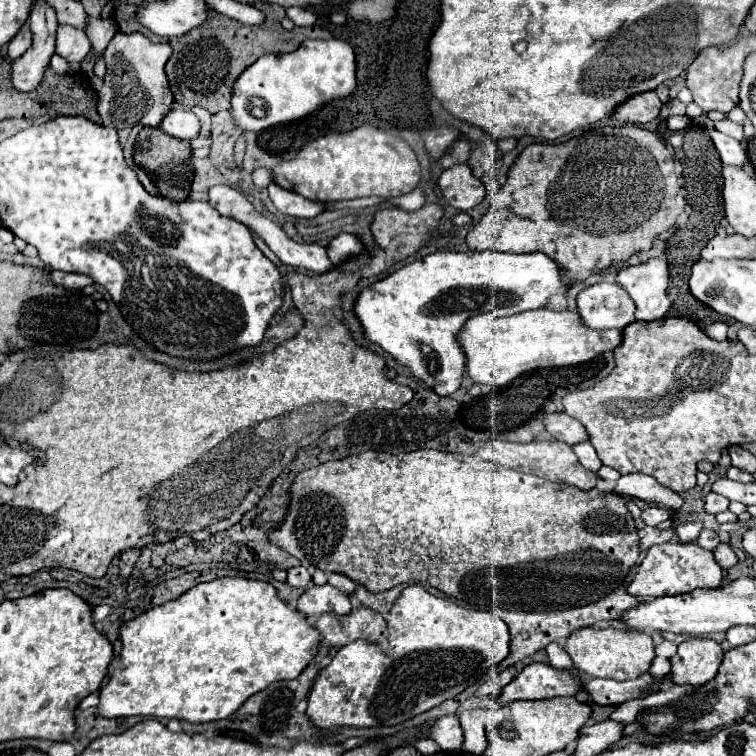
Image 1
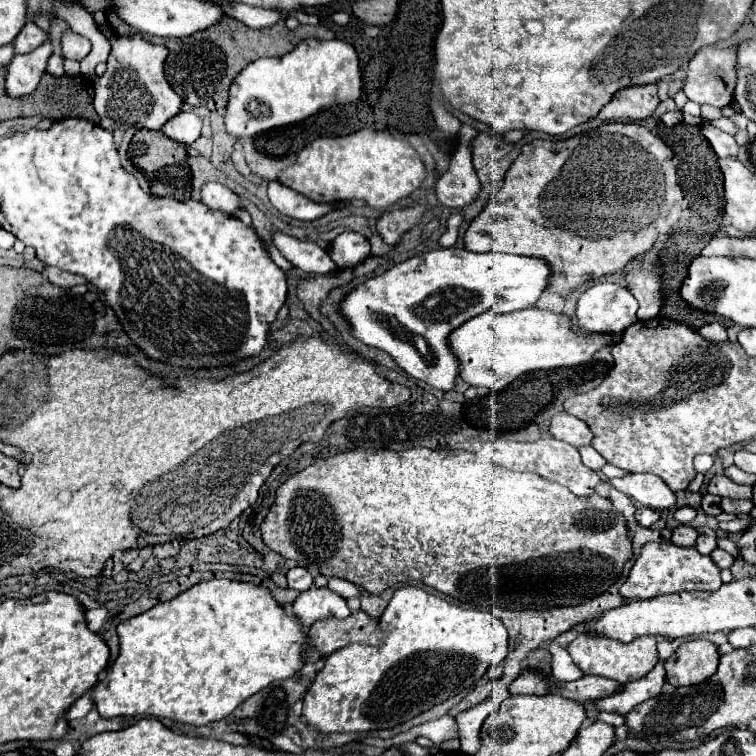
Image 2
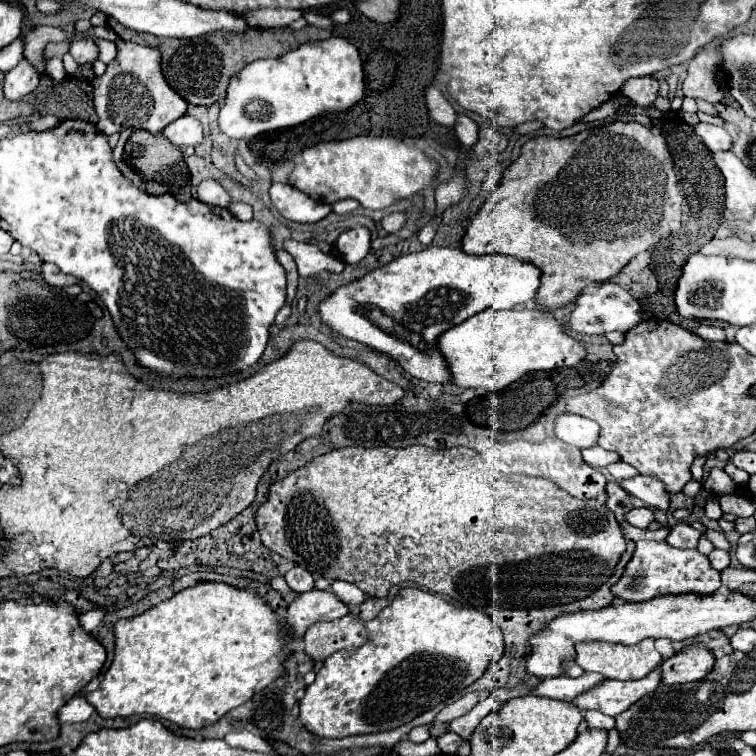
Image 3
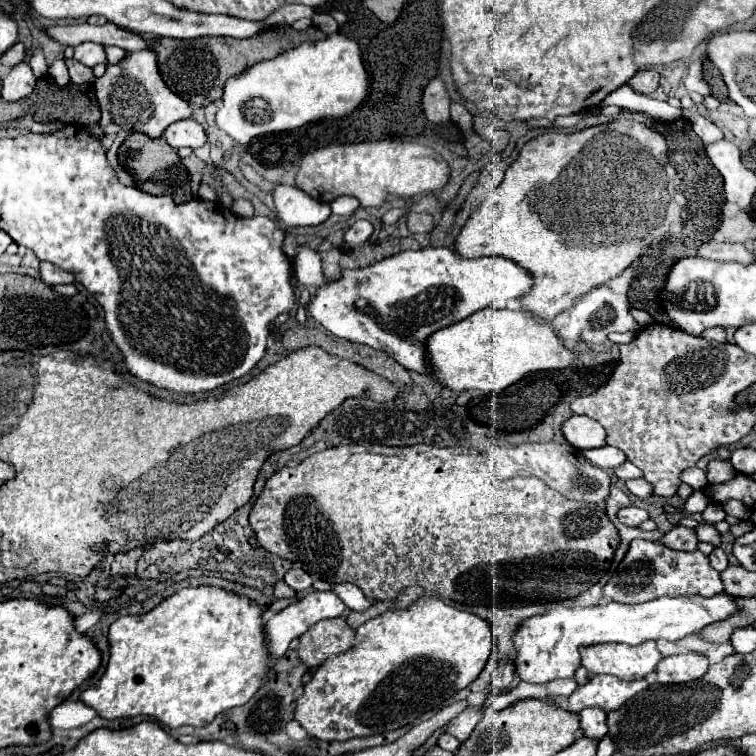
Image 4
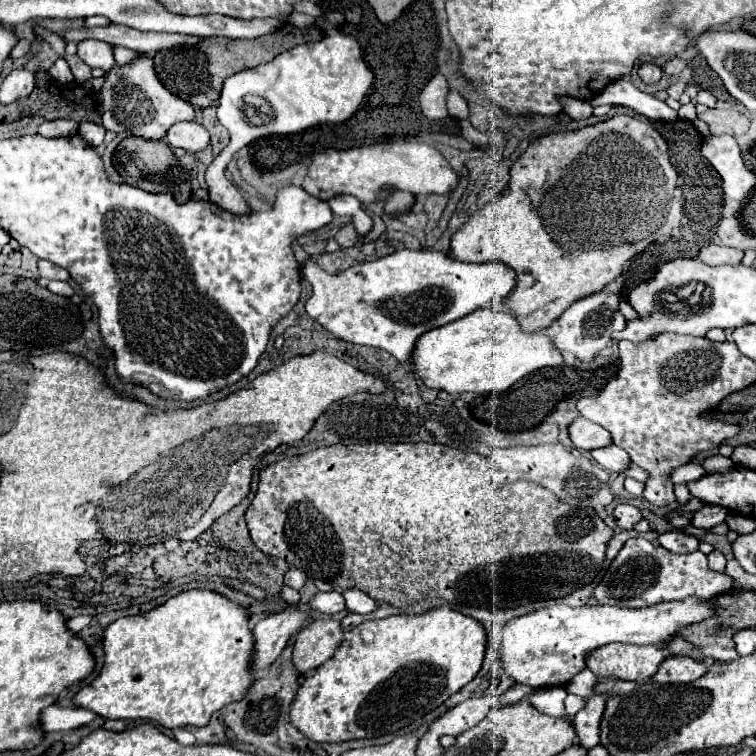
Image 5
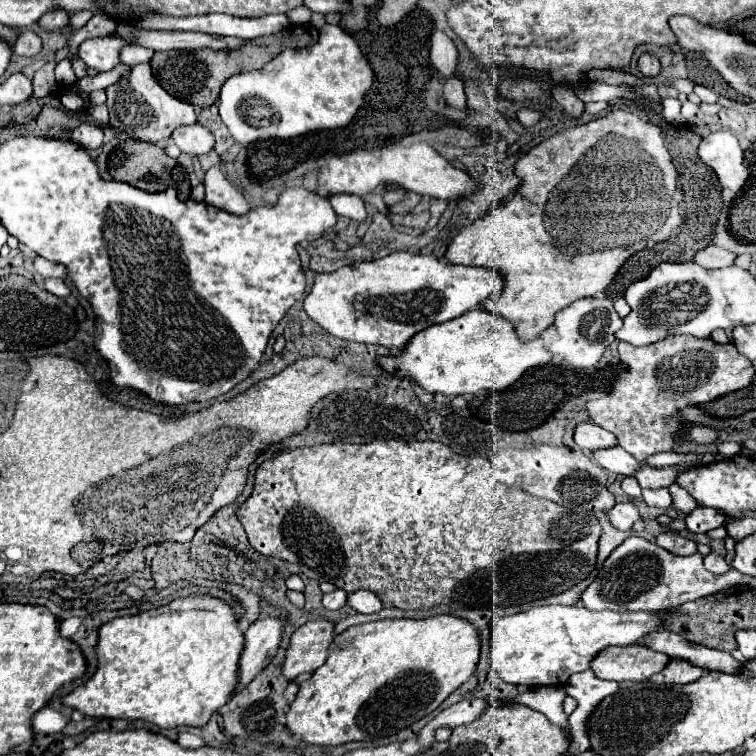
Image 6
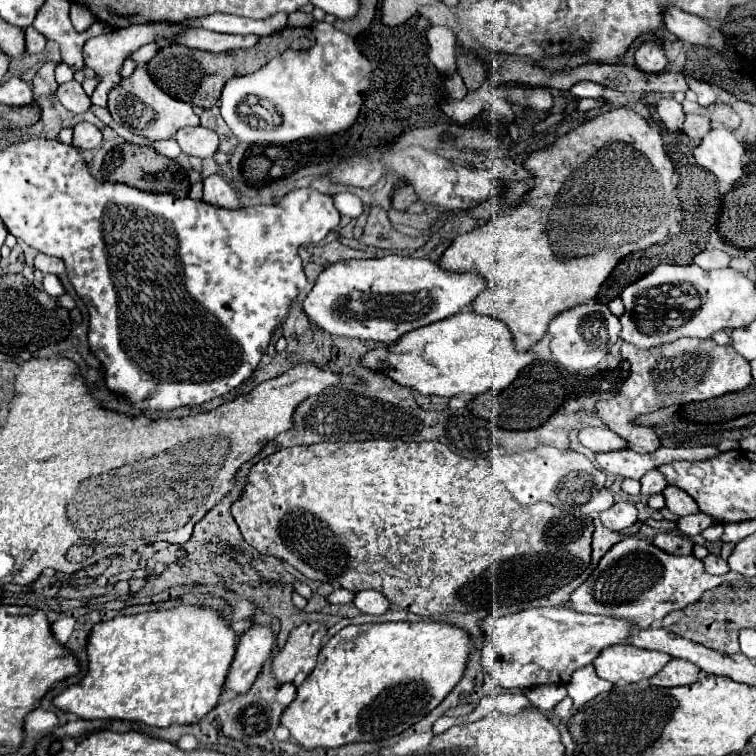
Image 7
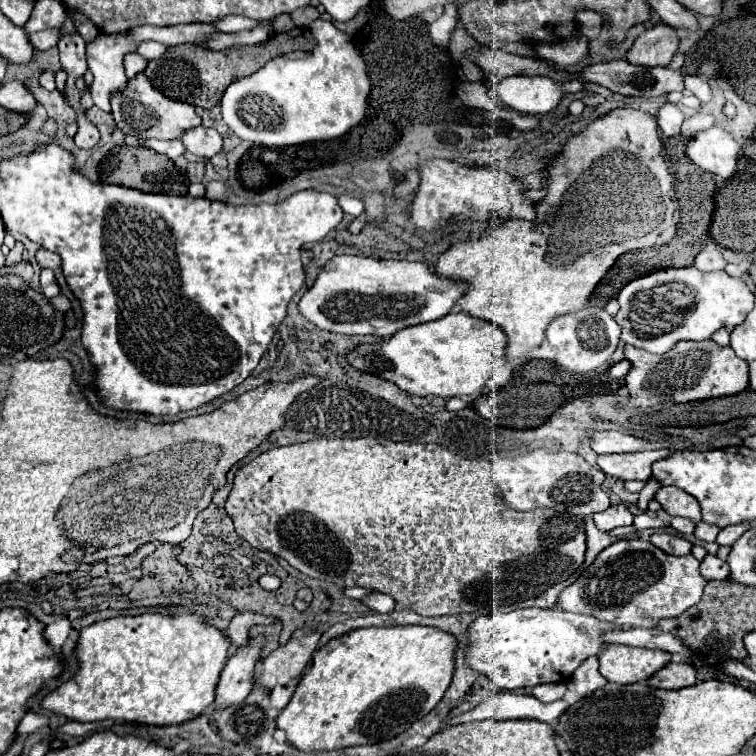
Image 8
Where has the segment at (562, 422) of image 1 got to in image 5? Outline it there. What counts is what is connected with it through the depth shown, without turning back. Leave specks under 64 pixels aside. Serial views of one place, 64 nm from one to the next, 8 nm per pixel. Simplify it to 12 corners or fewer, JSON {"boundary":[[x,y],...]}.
{"boundary":[[576,418],[568,426],[578,450],[612,444],[610,434],[596,422]]}

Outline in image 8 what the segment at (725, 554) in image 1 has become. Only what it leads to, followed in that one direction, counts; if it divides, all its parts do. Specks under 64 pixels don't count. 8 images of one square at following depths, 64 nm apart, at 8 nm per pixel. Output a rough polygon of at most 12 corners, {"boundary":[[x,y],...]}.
{"boundary":[[708,554],[700,572],[708,580],[728,578],[728,564]]}

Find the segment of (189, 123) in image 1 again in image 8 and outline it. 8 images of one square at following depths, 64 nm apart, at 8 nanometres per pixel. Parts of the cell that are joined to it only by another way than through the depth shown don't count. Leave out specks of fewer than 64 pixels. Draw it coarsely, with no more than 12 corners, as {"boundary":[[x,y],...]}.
{"boundary":[[190,128],[182,134],[188,152],[210,158],[222,150],[214,128]]}

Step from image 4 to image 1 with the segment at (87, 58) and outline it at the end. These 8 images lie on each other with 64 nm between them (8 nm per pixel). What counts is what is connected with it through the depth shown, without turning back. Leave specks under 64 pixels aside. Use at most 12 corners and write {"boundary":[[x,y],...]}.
{"boundary":[[60,24],[56,54],[80,62],[90,42],[80,28]]}

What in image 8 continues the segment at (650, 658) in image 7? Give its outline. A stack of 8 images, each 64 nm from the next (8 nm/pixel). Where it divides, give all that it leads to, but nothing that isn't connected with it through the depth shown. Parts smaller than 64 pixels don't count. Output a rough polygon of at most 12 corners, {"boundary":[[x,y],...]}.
{"boundary":[[606,644],[600,674],[632,684],[670,662],[662,650]]}

